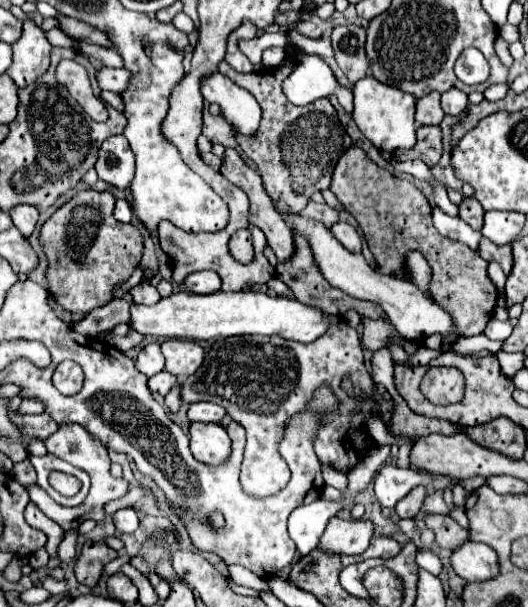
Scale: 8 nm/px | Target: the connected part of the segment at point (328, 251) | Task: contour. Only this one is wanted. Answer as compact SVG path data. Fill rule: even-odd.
M299 214L289 216L287 220L293 228L297 228L299 232L305 232L305 236L309 236L313 258L315 258L321 274L325 276L325 280L331 286L343 290L345 294L349 294L353 298L371 300L371 302L377 302L379 306L383 306L383 312L389 316L389 322L393 324L393 328L407 340L425 340L431 334L441 334L443 338L449 338L449 342L457 342L463 336L457 330L449 312L445 312L445 308L441 308L429 294L421 292L415 284L409 284L407 280L399 280L395 276L383 276L377 270L369 268L369 264L365 262L365 258L361 254L353 254L353 252L345 250L335 240L331 230L325 228L321 222L303 218Z

